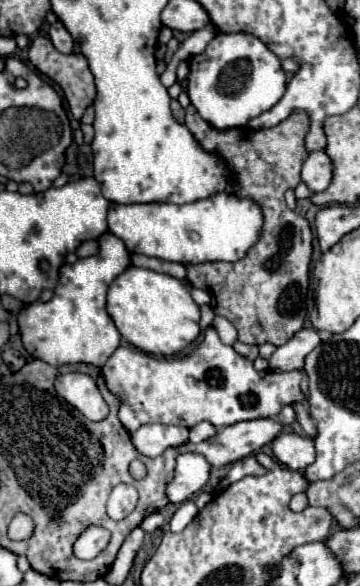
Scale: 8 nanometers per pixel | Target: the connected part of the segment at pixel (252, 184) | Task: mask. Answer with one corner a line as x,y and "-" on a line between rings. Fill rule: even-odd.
190,105
186,109
186,127
206,151
218,153
226,159
230,175
240,183
238,195
254,199
264,211
262,237
242,261
188,265
188,281
192,287
208,289
214,313
226,317
236,327
238,341
256,345
272,343
276,347
284,345
302,329
306,319
314,237
308,221
286,207
284,191
294,189
300,183
300,169
308,157
304,135
308,133
310,119
304,111
294,111
272,129
254,131
250,127
240,127
218,131
210,127

